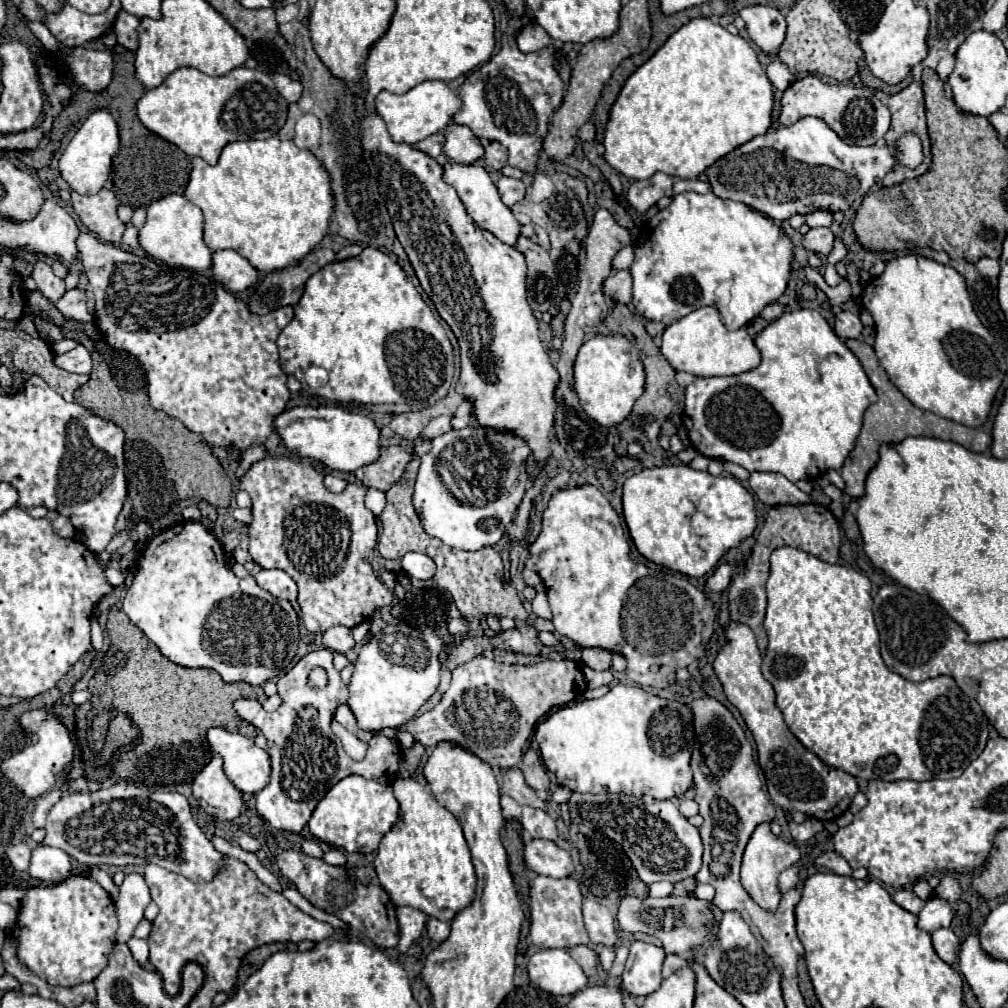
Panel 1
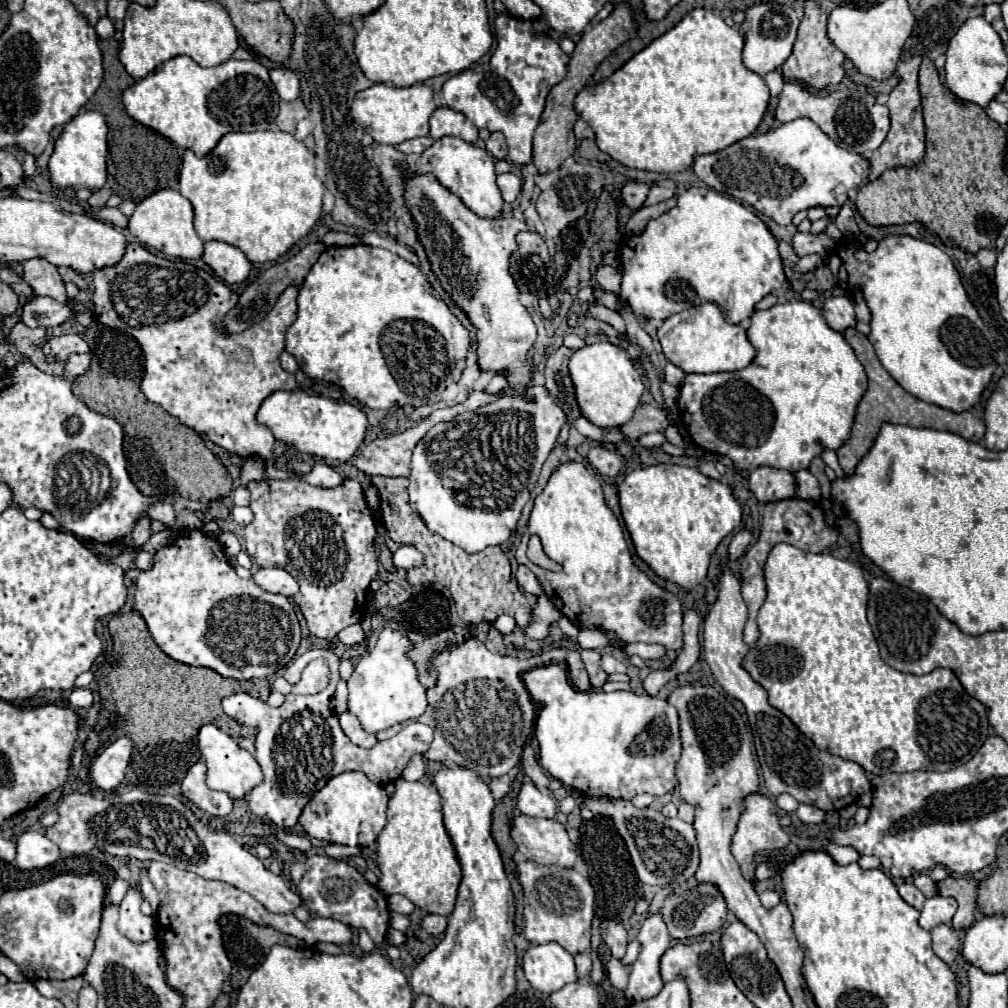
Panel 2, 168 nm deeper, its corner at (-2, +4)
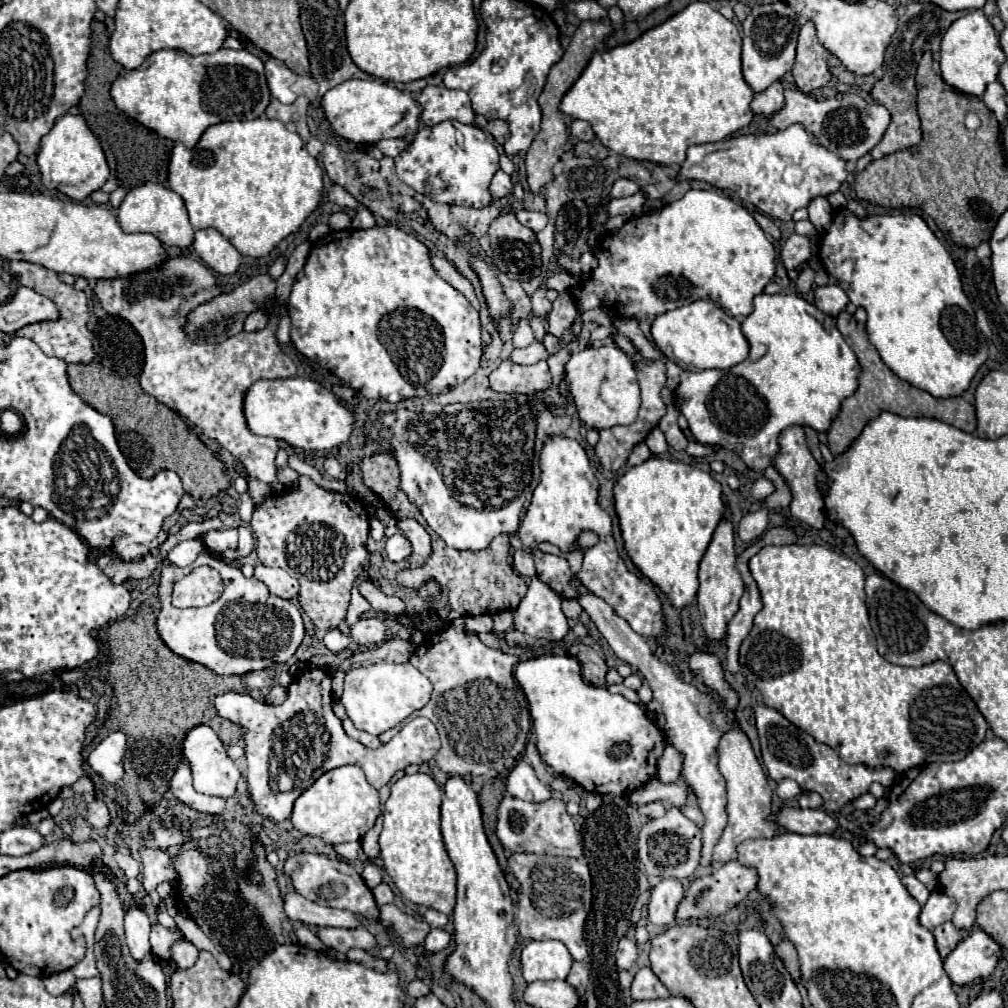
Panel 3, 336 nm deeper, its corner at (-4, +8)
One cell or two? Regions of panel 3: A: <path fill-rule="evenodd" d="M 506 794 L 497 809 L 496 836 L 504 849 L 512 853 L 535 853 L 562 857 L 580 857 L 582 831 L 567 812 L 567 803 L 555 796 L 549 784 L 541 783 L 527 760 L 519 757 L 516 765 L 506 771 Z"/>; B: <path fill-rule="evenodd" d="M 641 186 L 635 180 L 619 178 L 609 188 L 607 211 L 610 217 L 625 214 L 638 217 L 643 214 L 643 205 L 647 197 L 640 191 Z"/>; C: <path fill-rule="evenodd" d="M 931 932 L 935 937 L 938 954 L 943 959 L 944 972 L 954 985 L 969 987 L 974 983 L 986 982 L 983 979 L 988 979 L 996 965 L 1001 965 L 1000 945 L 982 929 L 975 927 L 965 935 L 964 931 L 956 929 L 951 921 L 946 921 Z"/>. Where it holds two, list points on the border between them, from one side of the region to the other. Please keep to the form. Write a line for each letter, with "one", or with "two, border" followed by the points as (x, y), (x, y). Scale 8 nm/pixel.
A: two, border (506, 793), (520, 799), (535, 802), (555, 796)
B: two, border (640, 192), (625, 196), (610, 199)
C: two, border (964, 934), (962, 939), (945, 957), (945, 960)

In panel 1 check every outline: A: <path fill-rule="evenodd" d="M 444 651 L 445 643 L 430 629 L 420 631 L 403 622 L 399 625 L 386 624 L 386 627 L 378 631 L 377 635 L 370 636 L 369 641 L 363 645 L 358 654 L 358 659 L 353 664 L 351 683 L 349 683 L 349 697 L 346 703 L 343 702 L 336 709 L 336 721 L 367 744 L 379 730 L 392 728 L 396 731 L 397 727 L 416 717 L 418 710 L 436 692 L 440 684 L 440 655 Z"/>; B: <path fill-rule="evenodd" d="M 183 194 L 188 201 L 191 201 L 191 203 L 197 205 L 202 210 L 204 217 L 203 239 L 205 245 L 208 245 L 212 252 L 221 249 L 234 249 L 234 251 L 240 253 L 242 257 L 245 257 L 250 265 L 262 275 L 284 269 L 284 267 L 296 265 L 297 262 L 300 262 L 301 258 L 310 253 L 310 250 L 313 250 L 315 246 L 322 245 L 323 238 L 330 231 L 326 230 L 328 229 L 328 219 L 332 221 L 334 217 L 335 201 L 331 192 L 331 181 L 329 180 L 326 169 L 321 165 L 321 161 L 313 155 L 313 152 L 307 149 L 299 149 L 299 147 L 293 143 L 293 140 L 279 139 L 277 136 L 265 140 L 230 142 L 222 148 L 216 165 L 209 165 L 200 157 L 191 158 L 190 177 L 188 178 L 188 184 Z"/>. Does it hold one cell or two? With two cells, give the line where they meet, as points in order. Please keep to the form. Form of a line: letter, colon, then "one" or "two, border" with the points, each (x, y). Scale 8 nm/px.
A: two, border (347, 703), (356, 723), (364, 730), (375, 733)
B: one

